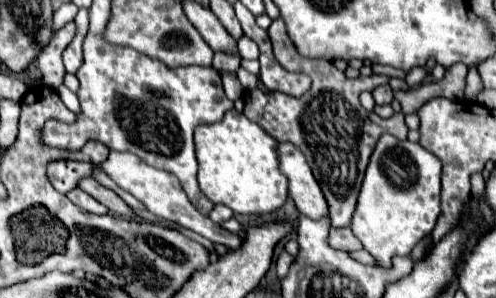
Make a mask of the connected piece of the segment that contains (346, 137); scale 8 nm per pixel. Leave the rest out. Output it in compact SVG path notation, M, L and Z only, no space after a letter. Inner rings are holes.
M282 19L272 21L268 35L270 35L270 41L274 45L274 55L280 61L280 65L286 71L308 73L312 79L312 89L304 93L302 97L290 97L284 93L258 91L258 89L246 91L244 115L250 121L256 121L260 127L264 127L274 139L290 141L296 149L304 153L330 205L332 225L348 227L352 221L352 213L356 209L356 199L360 193L364 171L366 171L366 165L370 161L376 141L380 139L382 133L392 133L394 137L402 137L402 139L406 139L408 135L408 127L404 119L388 121L388 127L394 127L394 131L388 131L384 129L384 125L374 123L368 117L368 111L362 109L358 101L360 91L372 91L374 87L388 83L388 77L372 75L372 77L348 79L330 61L308 61L306 57L300 57L296 49L292 49L292 41L288 41L288 33ZM396 125L398 125L398 131L396 131Z

